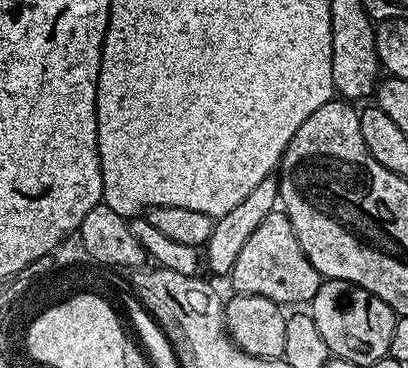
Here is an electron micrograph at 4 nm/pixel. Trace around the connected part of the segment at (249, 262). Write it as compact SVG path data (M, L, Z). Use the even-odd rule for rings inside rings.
M274 209L271 213L267 213L267 217L263 217L262 223L255 228L255 233L247 237L247 242L243 244L243 250L240 251L239 258L235 261L231 282L234 287L232 290L242 295L267 297L282 305L288 305L288 303L309 305L312 304L315 293L319 293L323 280L315 269L315 265L311 265L311 261L303 253L299 245L299 237L295 235L295 229L284 210Z

